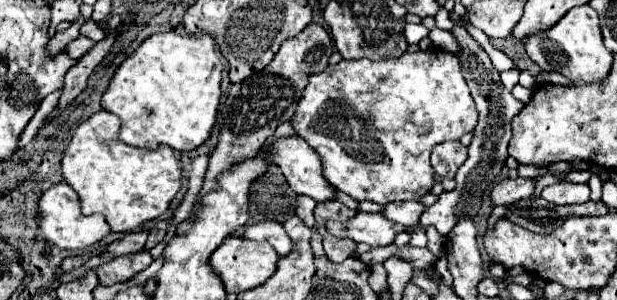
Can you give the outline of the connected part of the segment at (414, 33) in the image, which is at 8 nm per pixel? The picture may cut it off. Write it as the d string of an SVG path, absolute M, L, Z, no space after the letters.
M406 24L404 28L404 36L408 40L408 44L418 44L424 36L428 36L428 28L424 24Z

